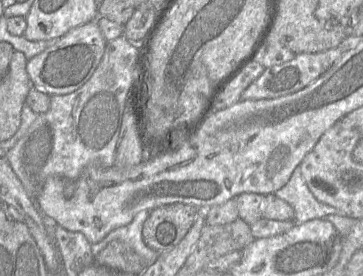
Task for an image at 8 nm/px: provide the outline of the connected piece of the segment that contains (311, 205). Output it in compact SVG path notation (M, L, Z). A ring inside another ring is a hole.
M300 165L294 169L287 184L274 194L293 207L295 225L312 219L325 218L327 215L342 215L337 208L322 203L313 196L302 175Z

